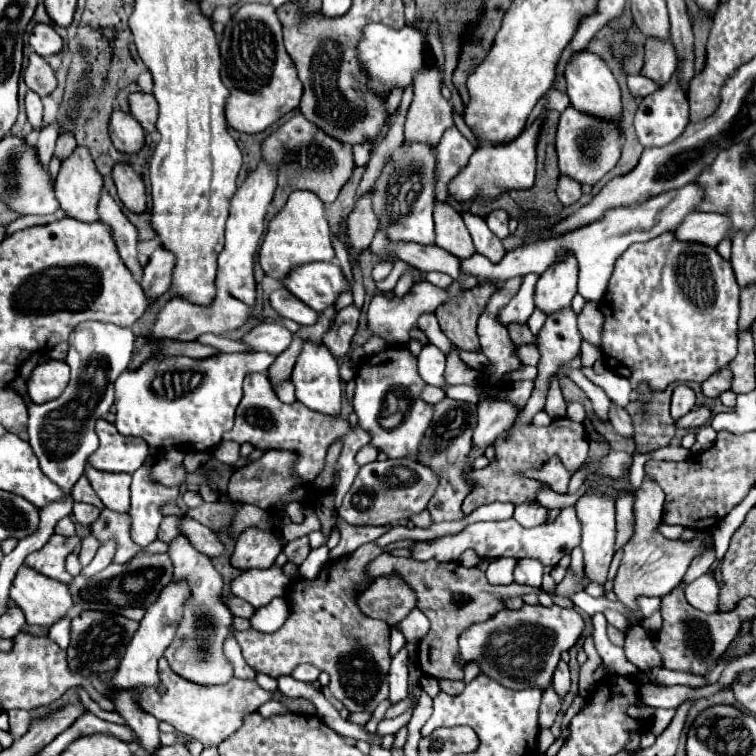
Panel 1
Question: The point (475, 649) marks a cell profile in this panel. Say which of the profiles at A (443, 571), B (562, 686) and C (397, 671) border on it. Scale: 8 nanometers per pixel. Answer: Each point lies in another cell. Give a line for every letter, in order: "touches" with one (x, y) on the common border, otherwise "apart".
A: touches (467, 628)
B: touches (554, 670)
C: apart

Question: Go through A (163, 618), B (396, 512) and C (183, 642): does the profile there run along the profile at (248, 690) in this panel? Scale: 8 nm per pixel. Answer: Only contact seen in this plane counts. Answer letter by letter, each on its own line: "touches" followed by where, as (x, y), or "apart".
A: touches (158, 674)
B: apart
C: touches (192, 680)

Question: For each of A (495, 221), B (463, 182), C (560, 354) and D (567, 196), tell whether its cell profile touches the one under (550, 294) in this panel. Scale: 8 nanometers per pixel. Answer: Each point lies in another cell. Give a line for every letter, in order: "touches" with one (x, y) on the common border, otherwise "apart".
A: apart
B: apart
C: touches (558, 310)
D: apart

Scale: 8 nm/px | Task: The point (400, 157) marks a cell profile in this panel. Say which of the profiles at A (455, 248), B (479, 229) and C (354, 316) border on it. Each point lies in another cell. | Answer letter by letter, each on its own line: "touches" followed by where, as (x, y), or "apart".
A: touches (433, 222)
B: apart
C: apart

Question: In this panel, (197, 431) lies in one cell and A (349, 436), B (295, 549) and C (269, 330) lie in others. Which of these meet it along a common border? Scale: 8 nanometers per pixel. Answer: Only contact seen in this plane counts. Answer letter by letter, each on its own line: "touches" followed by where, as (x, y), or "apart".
A: touches (240, 401)
B: apart
C: touches (265, 351)

